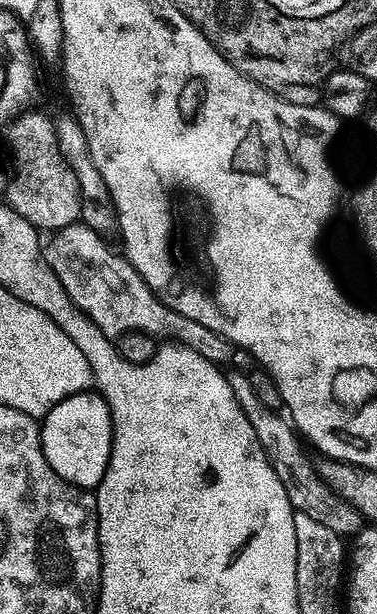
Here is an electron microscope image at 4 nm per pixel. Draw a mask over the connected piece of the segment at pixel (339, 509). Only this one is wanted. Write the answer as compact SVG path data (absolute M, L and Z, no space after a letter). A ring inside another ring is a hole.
M245 371L227 372L229 386L233 386L233 394L237 394L237 402L241 410L245 410L245 418L249 418L249 426L253 426L253 434L257 434L257 442L261 450L265 450L265 458L273 466L277 478L281 478L281 486L285 486L285 494L289 498L291 507L296 512L309 514L309 518L317 518L324 526L329 526L339 536L354 537L361 527L361 515L348 500L338 494L319 477L318 467L303 453L304 441L298 431L276 409L267 408L257 393L253 391L250 375Z

